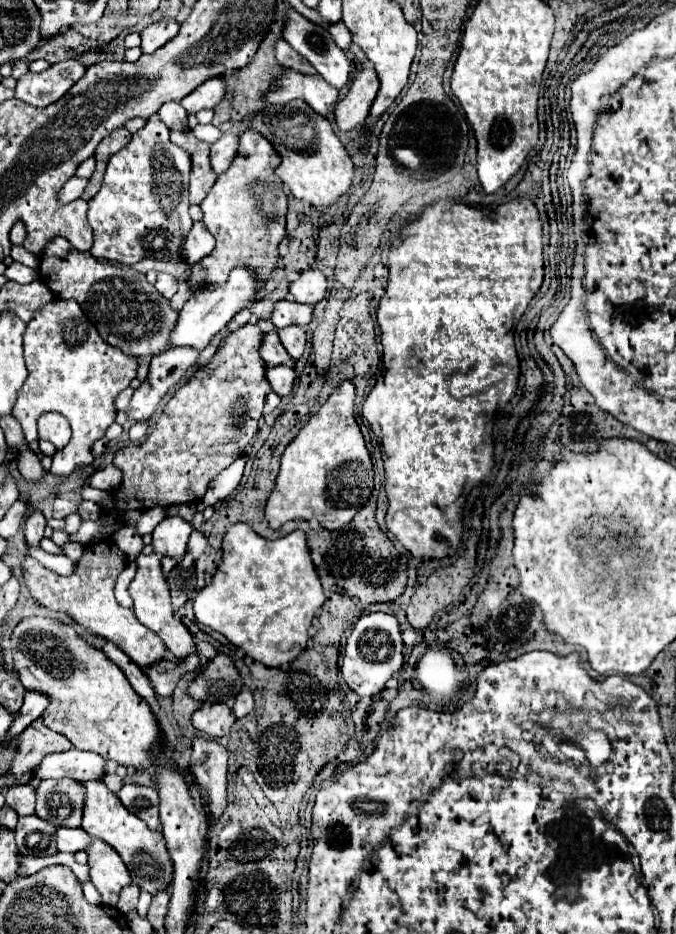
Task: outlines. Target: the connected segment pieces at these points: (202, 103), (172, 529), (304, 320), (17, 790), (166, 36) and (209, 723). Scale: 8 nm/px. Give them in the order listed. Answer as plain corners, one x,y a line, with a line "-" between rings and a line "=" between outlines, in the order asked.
211,78
207,82
203,82
199,88
195,88
189,96
185,96
181,100
181,106
191,114
195,114
199,110
215,108
225,98
225,92
227,92
225,80
223,78
=
167,516
153,530
155,554
183,560
191,532
193,532
193,526
187,520
183,520
181,516
=
281,300
275,304
273,314
271,314
271,322
275,324
275,328
285,328
285,326
307,326
313,320
313,310
305,304
295,304
291,300
=
15,784
5,794
5,804
17,810
19,816
35,814
35,788
31,784
=
163,18
159,22
149,24
141,32
141,48
143,52
155,52
165,42
169,42
179,32
179,22
173,18
=
211,704
211,706
203,706
201,710
197,710
191,720
197,730
209,734
211,738
221,738
229,734
237,718
227,704

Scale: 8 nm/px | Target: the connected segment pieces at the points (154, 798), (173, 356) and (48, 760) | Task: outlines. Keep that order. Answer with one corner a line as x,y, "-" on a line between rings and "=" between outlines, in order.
125,784
117,796
123,802
123,806
131,814
141,818
151,830
155,830
159,826
159,810
157,810
159,808
159,796
153,788
=
169,348
161,356
155,356
151,360
145,382
135,390
131,398
131,408
127,410
129,420
149,420
163,396
183,378
183,374
197,362
197,358
197,348
=
75,748
67,750
67,752
57,752
51,756
45,756
39,764
39,768
35,768
35,776
31,776
31,780
45,780
45,778
75,778
79,782
87,782
87,780
97,780
105,774
105,764
107,760
103,760
97,754
91,752
79,752

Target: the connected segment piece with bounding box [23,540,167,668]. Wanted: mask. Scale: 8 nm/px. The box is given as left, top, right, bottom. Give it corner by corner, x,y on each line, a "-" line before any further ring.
103,540
99,544
89,544
89,548
85,548
81,560
75,566
75,572
67,578
47,570
31,556
27,556
23,562
23,574
25,574
31,596
39,604
43,604
51,610
69,614
71,618
77,620
77,624
89,628
93,634
97,634
105,640
111,640
113,644
117,644
137,666
149,668
151,664
157,664
157,660
165,658
167,648
165,648
163,640
159,640
159,636
155,636
155,632
151,632
147,626
139,624
133,610
123,608
115,600
115,594
113,594
115,580
125,566
127,566
127,556
123,556
123,552
111,540

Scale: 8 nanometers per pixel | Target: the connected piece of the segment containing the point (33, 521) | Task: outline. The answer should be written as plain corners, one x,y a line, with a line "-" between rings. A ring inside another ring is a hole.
31,510
27,522
25,522
25,538
27,538
27,544
33,546
33,548
39,548
39,542
43,538
43,530
45,530
45,518
39,510

